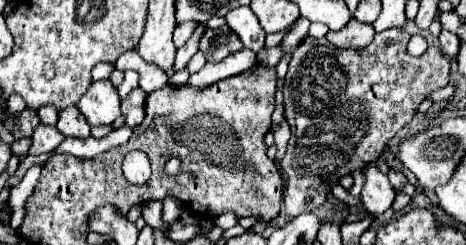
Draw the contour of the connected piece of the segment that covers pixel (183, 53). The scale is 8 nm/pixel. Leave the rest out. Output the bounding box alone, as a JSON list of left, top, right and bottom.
[175,23,207,69]

